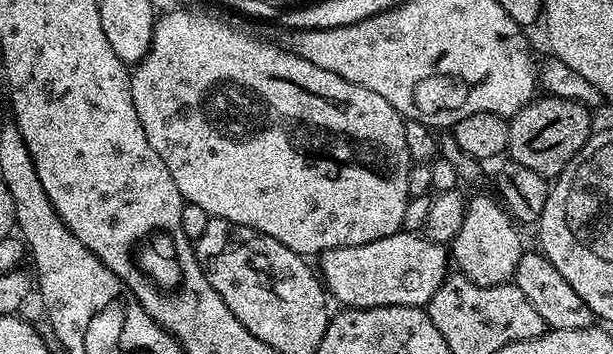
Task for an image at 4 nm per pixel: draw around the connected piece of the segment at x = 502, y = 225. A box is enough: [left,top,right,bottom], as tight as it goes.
[452,195,524,286]

